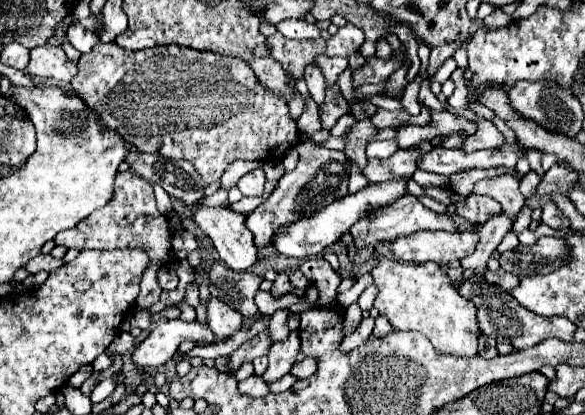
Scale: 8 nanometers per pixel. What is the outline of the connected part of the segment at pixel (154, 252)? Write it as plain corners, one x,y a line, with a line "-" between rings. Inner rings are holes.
126,171
116,175
116,193
110,205
102,207
98,213
92,213
86,217
86,221
80,221
74,229
60,231
54,237
56,245
64,245
66,249
142,249
148,253
150,263
160,261
166,265
170,261
172,251
172,231
168,217
164,217
154,201
152,185
142,179
140,175

